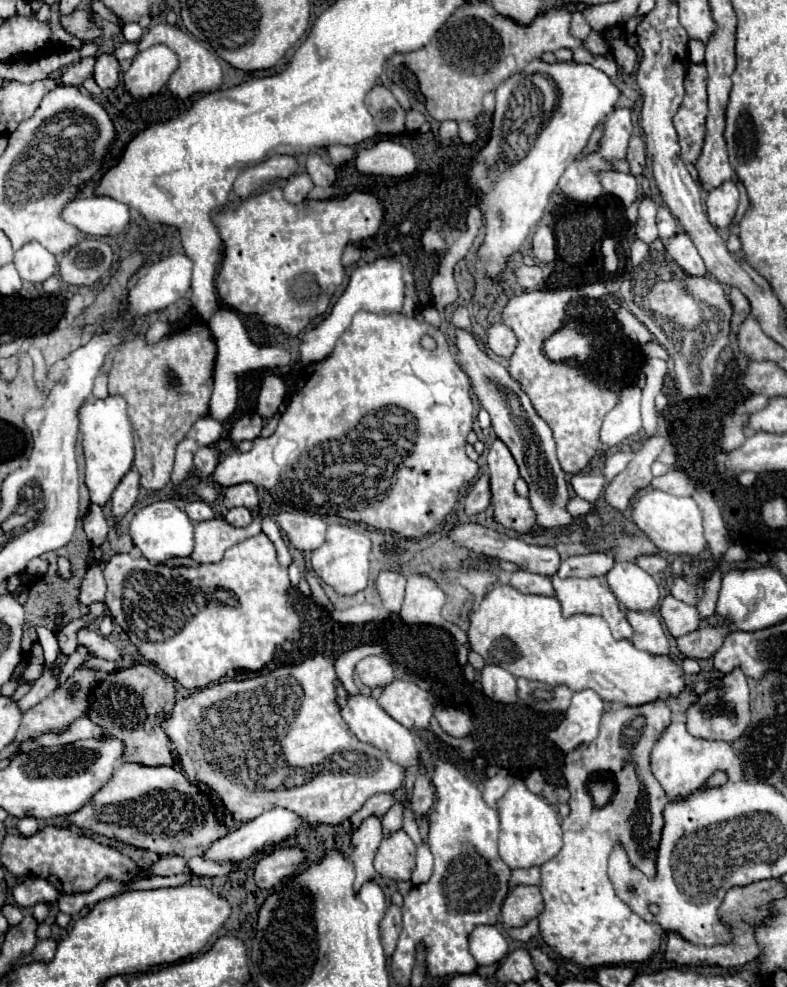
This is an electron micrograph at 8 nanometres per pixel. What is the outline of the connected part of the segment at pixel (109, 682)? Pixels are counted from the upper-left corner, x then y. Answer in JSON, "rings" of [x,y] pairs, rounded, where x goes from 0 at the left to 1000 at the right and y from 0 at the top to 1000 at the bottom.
{"rings":[[[170,673],[140,683],[132,683],[114,701],[112,727],[132,738],[127,750],[150,748],[158,754],[158,772],[188,774],[188,776],[219,776],[221,766],[216,752],[203,738],[203,732],[221,717],[221,693],[216,687],[198,683],[191,673]]]}

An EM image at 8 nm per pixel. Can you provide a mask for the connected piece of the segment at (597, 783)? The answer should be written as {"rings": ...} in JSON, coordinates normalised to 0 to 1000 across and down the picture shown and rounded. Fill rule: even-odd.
{"rings":[[[757,788],[757,790],[750,792],[750,804],[752,804],[757,817],[773,815],[773,811],[780,804],[780,800],[783,800],[783,794],[775,788]]]}

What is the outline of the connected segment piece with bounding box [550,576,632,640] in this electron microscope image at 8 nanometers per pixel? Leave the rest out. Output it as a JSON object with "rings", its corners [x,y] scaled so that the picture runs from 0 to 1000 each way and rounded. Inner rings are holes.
{"rings":[[[701,584],[699,586],[706,598],[706,606],[714,612],[714,622],[717,624],[732,624],[732,622],[745,622],[745,624],[762,624],[773,630],[778,644],[783,648],[801,648],[803,646],[803,634],[798,632],[793,620],[785,614],[783,604],[778,602],[778,598],[767,592],[767,588],[762,586],[712,586],[712,584]]]}

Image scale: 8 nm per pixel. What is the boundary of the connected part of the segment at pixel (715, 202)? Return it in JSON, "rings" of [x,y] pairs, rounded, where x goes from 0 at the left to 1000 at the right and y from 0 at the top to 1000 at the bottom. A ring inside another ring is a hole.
{"rings":[[[930,182],[900,195],[897,213],[900,213],[902,225],[910,231],[917,231],[917,233],[925,231],[935,219],[935,211],[938,211],[938,190]]]}

